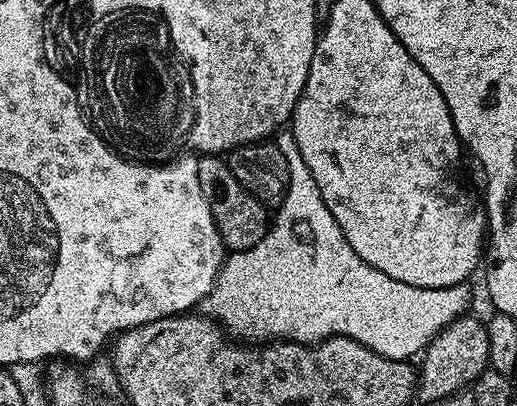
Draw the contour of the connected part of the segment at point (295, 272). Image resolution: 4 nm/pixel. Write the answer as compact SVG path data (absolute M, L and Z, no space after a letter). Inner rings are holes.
M282 128L275 135L275 144L279 148L279 152L283 152L283 156L287 156L287 164L289 165L289 187L285 190L285 195L281 201L281 205L276 207L275 213L271 218L271 225L268 232L263 236L263 240L259 240L259 244L255 244L255 248L250 250L238 250L230 253L225 259L225 263L221 265L217 271L217 279L211 288L211 292L206 296L200 305L204 317L212 318L214 322L223 327L226 335L232 336L234 339L244 340L249 344L264 344L270 340L284 340L286 342L304 342L306 344L316 344L324 342L326 338L350 338L359 344L363 344L372 350L382 352L391 352L392 358L400 362L412 359L413 354L413 338L422 338L428 340L437 335L449 322L454 322L456 318L462 317L466 313L465 310L472 300L473 294L469 291L471 288L469 282L460 282L454 286L447 288L415 288L411 284L403 284L403 280L391 280L391 276L387 276L383 272L379 272L379 268L371 268L371 264L367 264L355 252L355 248L351 248L351 244L347 244L347 236L343 236L343 232L339 228L339 224L335 220L335 216L331 216L331 212L327 208L327 204L323 204L323 196L319 192L319 188L315 184L315 180L311 176L311 168L307 168L307 164L303 160L303 156L299 152L299 144L295 144L295 136L292 129Z

